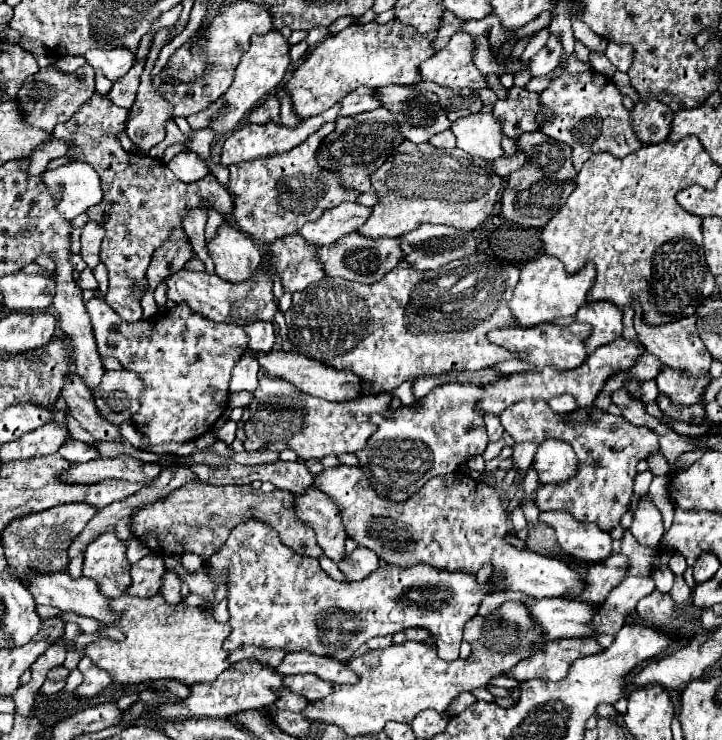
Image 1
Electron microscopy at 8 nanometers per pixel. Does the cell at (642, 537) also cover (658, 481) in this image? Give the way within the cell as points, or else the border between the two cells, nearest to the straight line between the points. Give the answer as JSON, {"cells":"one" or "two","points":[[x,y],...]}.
{"cells":"two","points":[[647,495],[651,497],[653,503],[655,503],[656,507],[659,509],[659,511],[661,511],[664,522],[664,532]]}

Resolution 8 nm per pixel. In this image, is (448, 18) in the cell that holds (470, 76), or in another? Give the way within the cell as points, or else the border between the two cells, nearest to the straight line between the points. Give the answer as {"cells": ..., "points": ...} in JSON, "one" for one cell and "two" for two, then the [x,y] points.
{"cells":"two","points":[[436,51],[444,49],[447,46],[447,43],[450,41],[450,38],[455,33],[461,31]]}

